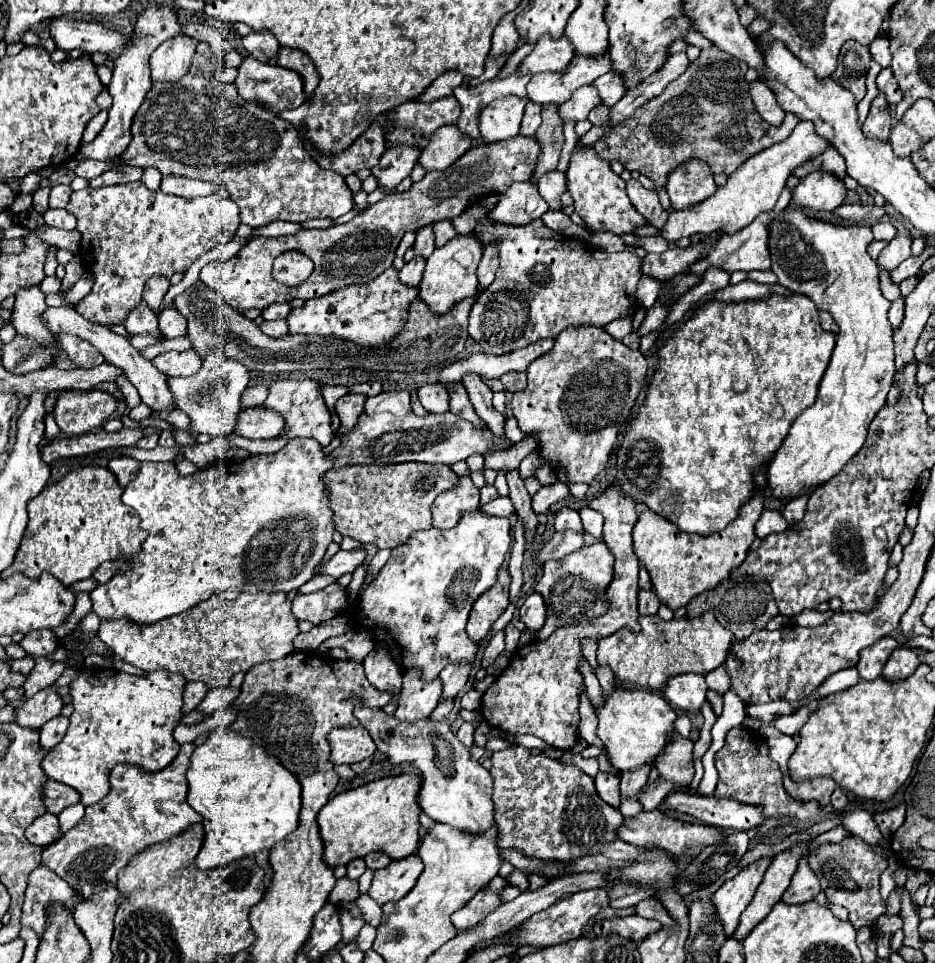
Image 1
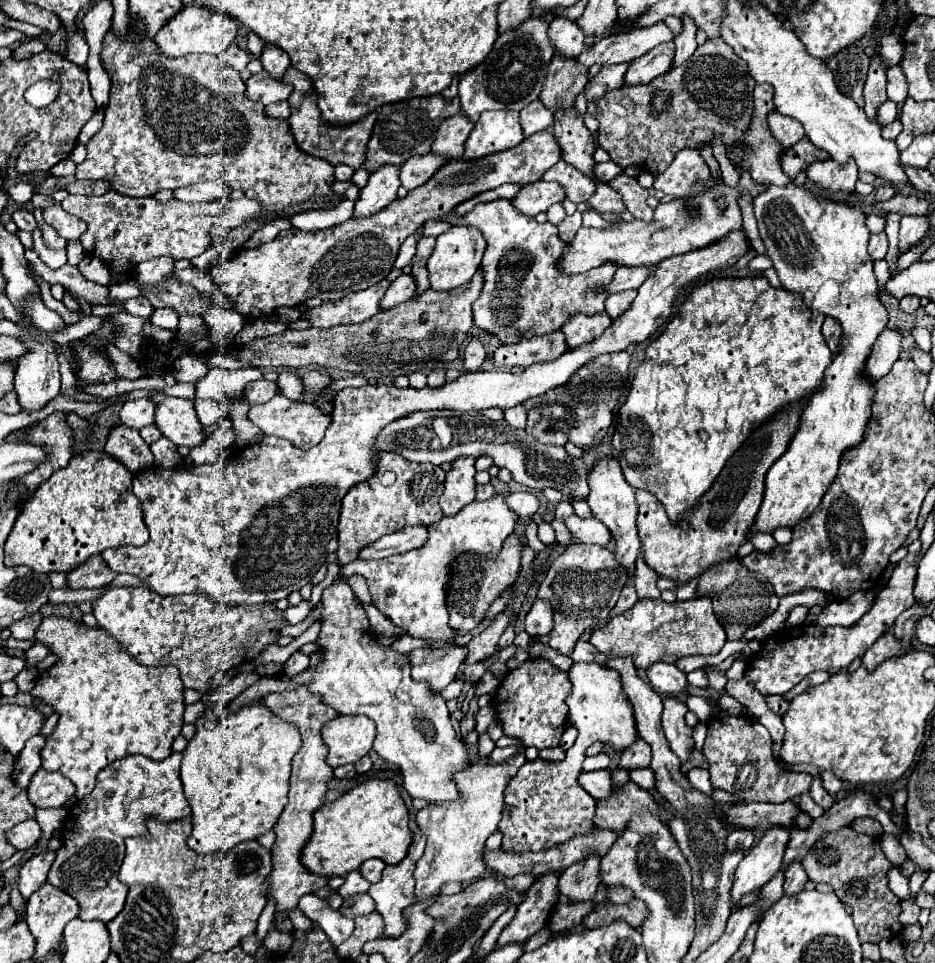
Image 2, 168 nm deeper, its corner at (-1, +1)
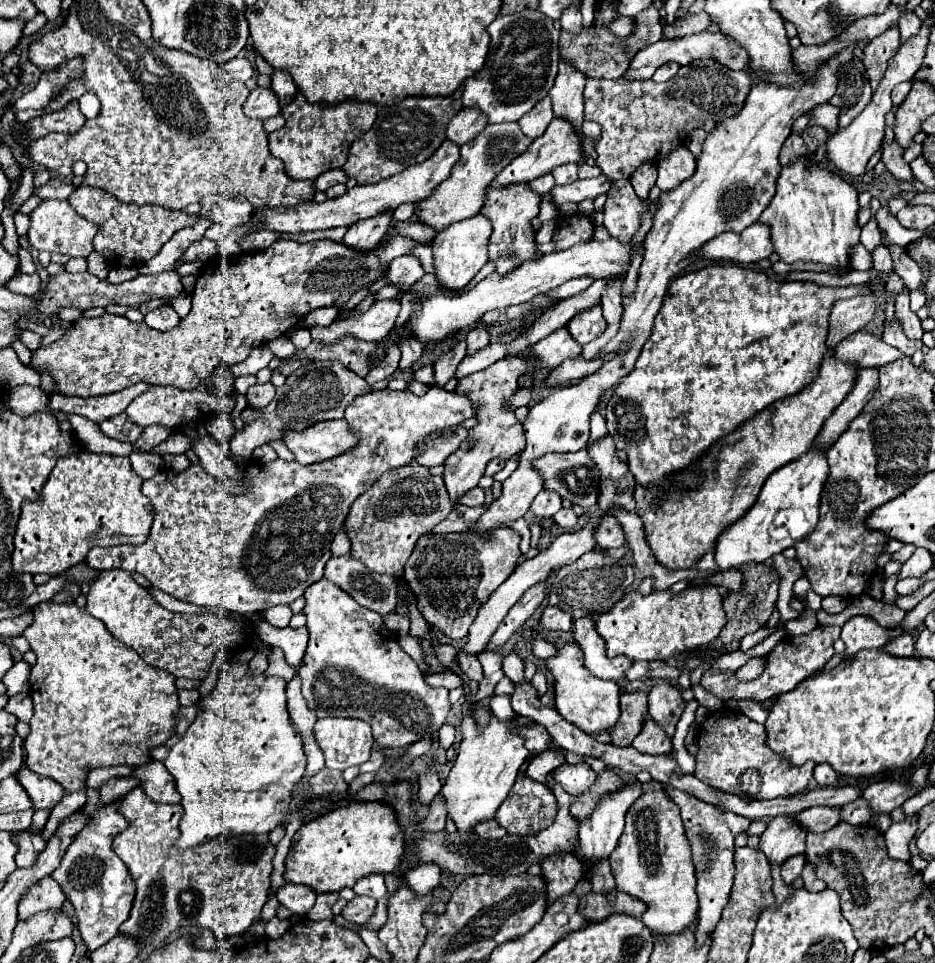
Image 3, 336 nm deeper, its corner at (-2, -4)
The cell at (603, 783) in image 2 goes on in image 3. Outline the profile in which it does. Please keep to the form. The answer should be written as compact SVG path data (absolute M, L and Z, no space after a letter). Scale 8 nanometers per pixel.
M561 764L555 770L555 780L557 784L561 784L565 788L565 792L569 792L571 796L583 794L585 790L589 790L589 786L597 780L597 774L593 772L593 768L589 764Z

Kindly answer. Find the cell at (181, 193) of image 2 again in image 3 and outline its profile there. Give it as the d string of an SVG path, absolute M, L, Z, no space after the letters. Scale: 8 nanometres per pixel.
M229 198L229 200L223 200L215 206L211 206L211 210L207 214L213 222L217 222L229 230L229 228L247 224L253 214L253 206L249 202L237 202L233 198Z

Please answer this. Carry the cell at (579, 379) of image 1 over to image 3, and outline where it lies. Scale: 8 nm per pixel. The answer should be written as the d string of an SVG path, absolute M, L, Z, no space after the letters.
M593 306L593 310L585 310L585 314L579 314L577 318L573 318L573 322L567 322L569 334L581 346L599 338L605 332L605 328L607 328L607 322L601 314L601 306Z

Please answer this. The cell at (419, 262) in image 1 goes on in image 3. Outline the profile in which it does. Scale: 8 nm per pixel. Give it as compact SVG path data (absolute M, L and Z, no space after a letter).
M401 296L377 300L361 318L357 320L335 320L331 326L315 326L311 328L313 340L321 342L337 342L345 334L353 334L361 340L381 340L395 326L395 320L401 310Z

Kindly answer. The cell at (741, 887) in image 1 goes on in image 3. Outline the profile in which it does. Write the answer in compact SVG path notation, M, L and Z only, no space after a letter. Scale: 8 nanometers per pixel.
M777 816L761 834L759 850L767 856L769 864L781 866L787 858L805 852L805 836L805 828L801 828L791 816Z

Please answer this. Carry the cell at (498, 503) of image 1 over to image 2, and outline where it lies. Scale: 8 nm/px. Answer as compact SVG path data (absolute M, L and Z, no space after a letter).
M524 491L524 493L510 493L508 499L506 499L506 503L508 503L508 507L510 507L512 511L516 511L522 519L532 517L532 515L536 513L538 505L540 505L538 497L536 497L534 493L528 493L528 491Z

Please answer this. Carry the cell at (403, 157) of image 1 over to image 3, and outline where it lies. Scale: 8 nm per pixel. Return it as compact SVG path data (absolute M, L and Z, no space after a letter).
M385 208L373 218L365 218L365 220L359 220L359 222L347 226L343 242L347 246L359 248L359 250L371 250L387 234L387 230L391 228L391 220L393 220L393 212L389 208Z

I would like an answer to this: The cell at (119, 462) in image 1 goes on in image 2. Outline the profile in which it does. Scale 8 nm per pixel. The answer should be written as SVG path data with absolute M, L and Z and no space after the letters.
M116 425L110 429L106 441L106 453L122 461L132 473L140 473L152 467L154 463L148 443L140 437L136 429L130 429L126 425Z

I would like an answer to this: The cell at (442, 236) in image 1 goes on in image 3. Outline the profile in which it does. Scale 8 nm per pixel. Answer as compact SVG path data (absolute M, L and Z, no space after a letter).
M405 254L405 256L395 258L389 264L389 270L387 270L389 282L391 284L399 284L403 288L403 292L407 292L423 274L425 274L423 264L413 254Z

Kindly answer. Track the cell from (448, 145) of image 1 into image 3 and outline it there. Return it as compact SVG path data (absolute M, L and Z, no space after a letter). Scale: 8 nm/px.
M463 108L449 124L445 130L445 136L449 142L463 146L467 142L471 142L487 124L487 118L473 108Z

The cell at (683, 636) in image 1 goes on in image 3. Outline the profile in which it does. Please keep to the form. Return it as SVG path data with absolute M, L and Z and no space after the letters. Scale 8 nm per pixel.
M691 586L679 594L671 594L669 590L651 592L649 596L631 592L623 598L623 602L617 602L609 614L603 614L595 628L607 644L609 658L625 654L633 662L665 660L705 648L717 640L725 626L721 600L723 598L715 586Z

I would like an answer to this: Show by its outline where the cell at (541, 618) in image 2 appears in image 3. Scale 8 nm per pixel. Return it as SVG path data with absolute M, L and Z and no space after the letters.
M547 606L539 624L543 630L559 630L559 632L569 632L573 628L573 620L569 618L569 614L565 614L557 606Z

